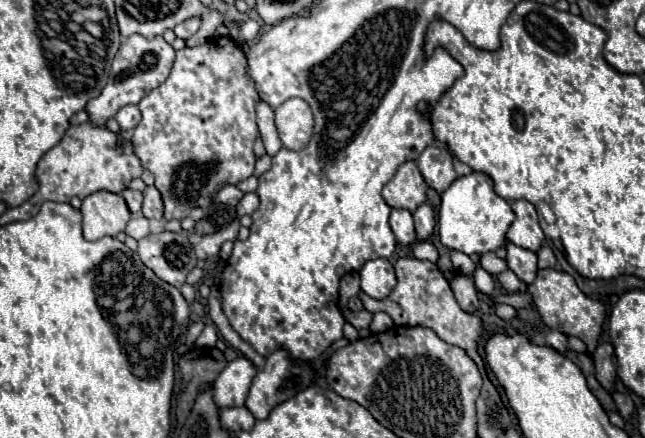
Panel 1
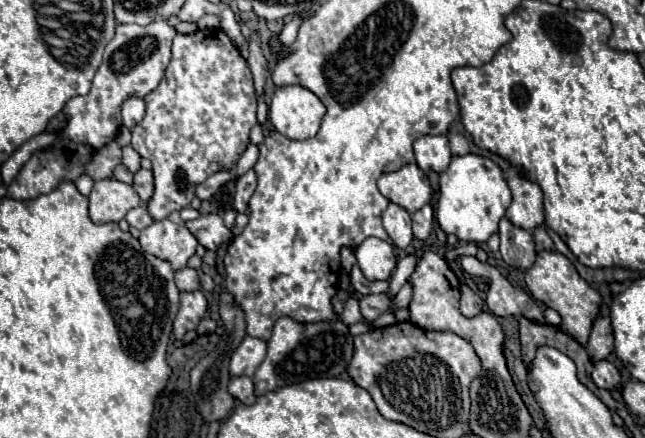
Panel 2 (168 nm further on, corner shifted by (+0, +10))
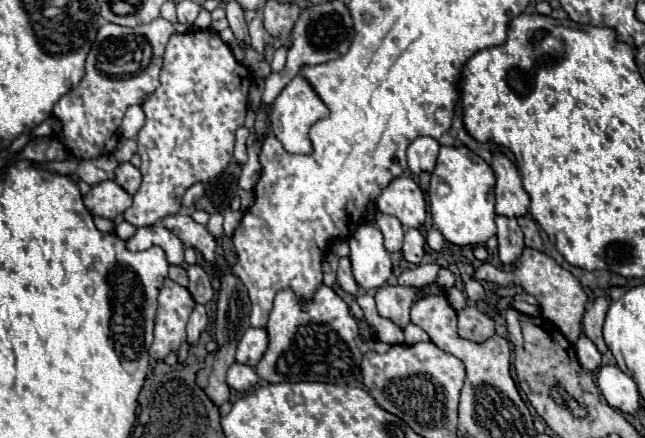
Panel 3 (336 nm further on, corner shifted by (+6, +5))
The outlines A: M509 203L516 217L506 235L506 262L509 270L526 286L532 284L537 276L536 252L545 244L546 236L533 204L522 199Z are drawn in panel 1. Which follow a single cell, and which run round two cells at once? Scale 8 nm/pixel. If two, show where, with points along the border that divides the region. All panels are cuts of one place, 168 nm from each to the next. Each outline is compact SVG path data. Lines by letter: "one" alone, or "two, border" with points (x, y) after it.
A: two, border (507, 241), (530, 249), (535, 253)

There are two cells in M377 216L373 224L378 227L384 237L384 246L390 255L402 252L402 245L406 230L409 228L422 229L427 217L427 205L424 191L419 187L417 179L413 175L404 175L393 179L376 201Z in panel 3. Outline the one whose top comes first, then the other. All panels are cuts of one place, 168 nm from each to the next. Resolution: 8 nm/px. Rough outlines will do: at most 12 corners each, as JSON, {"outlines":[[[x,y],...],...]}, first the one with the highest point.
{"outlines":[[[409,174],[379,195],[378,213],[397,217],[404,230],[422,229],[424,191]],[[377,213],[374,223],[390,255],[402,252],[406,230],[394,215]]]}

